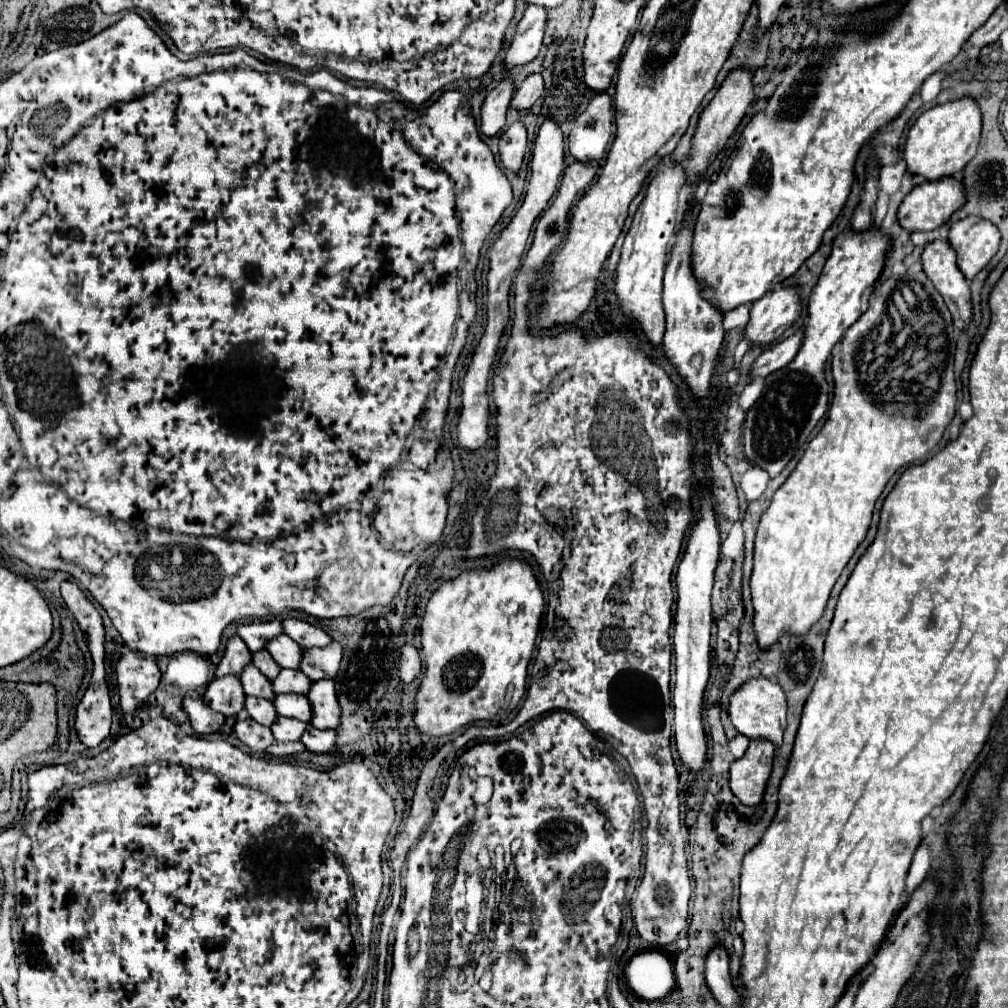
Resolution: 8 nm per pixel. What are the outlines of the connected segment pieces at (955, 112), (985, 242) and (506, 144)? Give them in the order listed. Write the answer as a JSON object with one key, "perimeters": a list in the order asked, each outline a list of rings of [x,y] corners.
{"perimeters":[[[[960,97],[956,101],[948,101],[944,105],[936,105],[924,111],[912,125],[904,145],[904,159],[908,171],[922,175],[924,179],[940,179],[944,175],[960,173],[978,149],[980,131],[982,111],[974,97]]],[[[974,215],[950,223],[948,241],[958,251],[958,269],[966,279],[972,279],[998,251],[998,229]]],[[[514,121],[500,135],[500,159],[512,171],[518,171],[526,153],[526,127],[522,121]]]]}

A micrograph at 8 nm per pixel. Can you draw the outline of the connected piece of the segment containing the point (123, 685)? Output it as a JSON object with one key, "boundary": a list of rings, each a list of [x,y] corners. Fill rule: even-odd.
{"boundary":[[[128,651],[116,665],[116,679],[122,711],[136,713],[158,689],[160,669],[154,657],[138,651]]]}

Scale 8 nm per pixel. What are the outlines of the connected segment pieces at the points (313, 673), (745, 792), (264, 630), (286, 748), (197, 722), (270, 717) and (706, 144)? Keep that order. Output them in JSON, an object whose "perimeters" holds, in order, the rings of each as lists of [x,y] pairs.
{"perimeters":[[[[330,643],[330,647],[324,649],[306,649],[300,671],[304,671],[312,681],[320,679],[334,679],[334,675],[340,669],[342,661],[342,645],[340,643]]],[[[750,741],[742,759],[730,765],[730,789],[748,807],[756,807],[764,799],[766,783],[772,773],[774,745],[766,741]]],[[[278,619],[264,621],[264,623],[248,623],[248,625],[238,627],[238,635],[244,639],[250,651],[264,649],[266,643],[274,639],[274,635],[280,635],[280,633],[282,633],[282,623]]],[[[272,743],[268,747],[268,753],[270,755],[278,755],[278,757],[284,757],[284,755],[294,755],[294,753],[300,753],[304,751],[304,743]]],[[[188,693],[182,701],[182,707],[190,715],[192,727],[198,735],[218,733],[224,725],[224,715],[218,715],[216,711],[210,711],[210,707],[206,707],[206,703],[196,693]]],[[[248,697],[246,699],[246,711],[254,721],[258,721],[260,725],[266,725],[266,727],[270,727],[278,717],[276,709],[272,707],[272,701],[258,699],[258,697]]],[[[736,67],[732,69],[724,83],[720,85],[720,89],[716,91],[714,99],[710,101],[710,105],[702,111],[700,115],[700,123],[696,129],[696,135],[692,139],[692,149],[690,149],[690,161],[686,161],[686,183],[692,187],[692,195],[696,185],[700,183],[700,175],[708,169],[710,161],[716,159],[716,155],[724,149],[728,137],[734,133],[734,129],[740,125],[742,117],[746,115],[746,109],[750,107],[750,103],[754,101],[754,71],[748,67]]]]}

